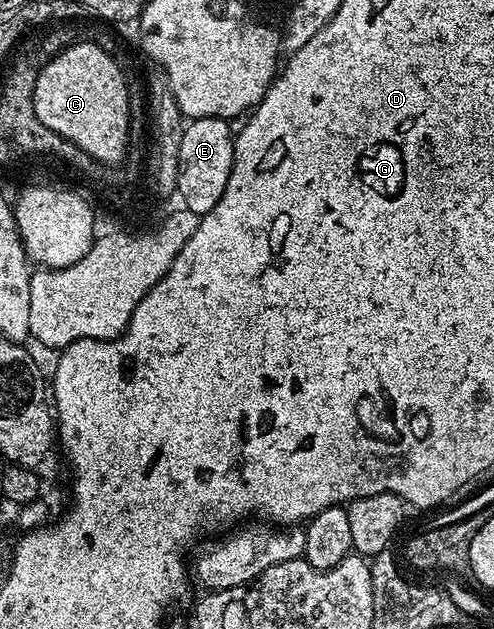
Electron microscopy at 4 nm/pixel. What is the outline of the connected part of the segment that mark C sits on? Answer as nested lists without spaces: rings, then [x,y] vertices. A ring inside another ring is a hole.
[[[77,41],[52,56],[35,75],[36,117],[69,143],[91,155],[99,164],[121,164],[129,141],[129,93],[123,64],[105,52],[97,42]]]

